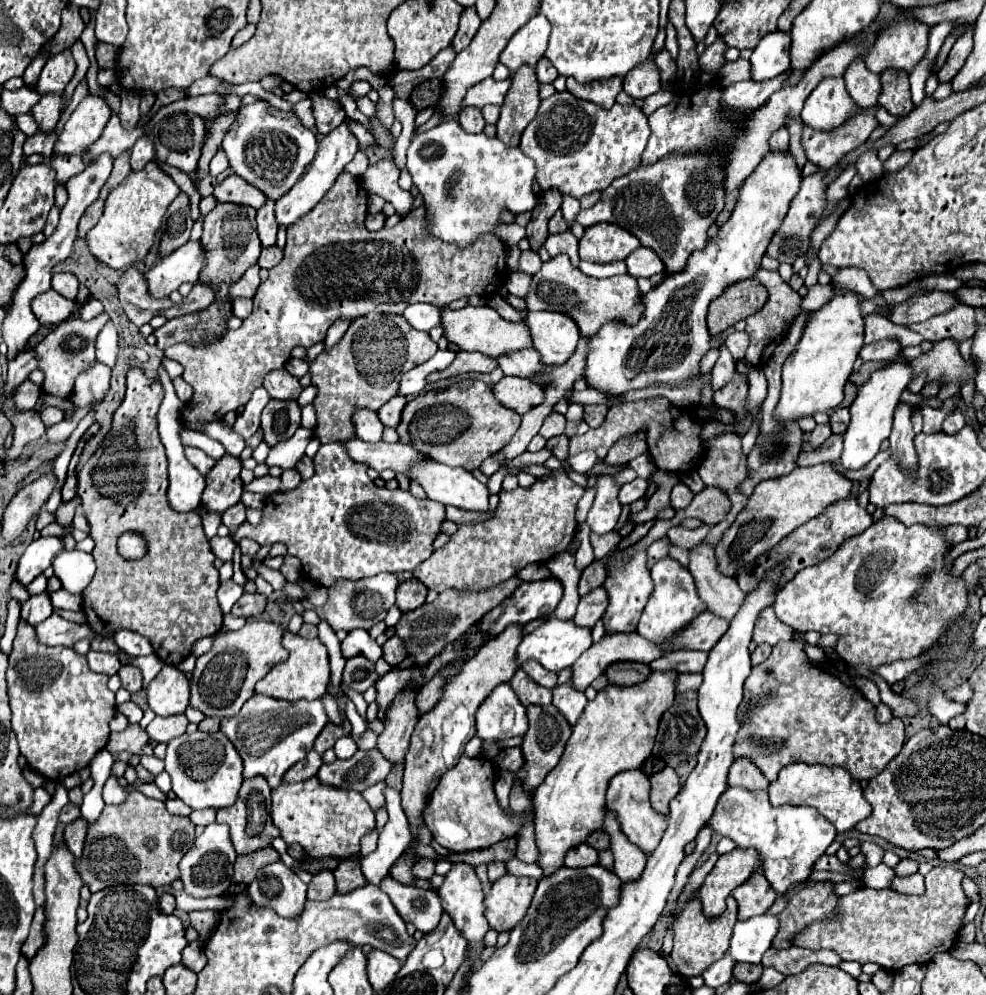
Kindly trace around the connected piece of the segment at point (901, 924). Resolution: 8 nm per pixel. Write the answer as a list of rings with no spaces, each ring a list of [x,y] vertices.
[[[934,867],[926,877],[926,893],[924,895],[902,895],[892,893],[890,889],[870,889],[858,887],[854,893],[842,895],[834,913],[824,921],[814,921],[796,937],[792,937],[792,945],[804,949],[832,949],[844,961],[858,961],[858,963],[876,963],[882,969],[900,969],[904,965],[920,963],[926,965],[936,953],[950,951],[956,945],[958,931],[962,927],[962,919],[966,913],[966,895],[962,891],[962,877],[964,873],[952,867]]]

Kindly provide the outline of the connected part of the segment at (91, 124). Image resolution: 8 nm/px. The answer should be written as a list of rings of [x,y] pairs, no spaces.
[[[86,95],[58,135],[52,155],[84,155],[86,149],[102,135],[110,115],[112,111],[102,97]]]

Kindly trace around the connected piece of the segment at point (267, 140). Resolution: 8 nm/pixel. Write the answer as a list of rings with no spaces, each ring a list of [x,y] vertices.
[[[258,101],[240,107],[236,121],[222,141],[222,151],[228,155],[230,167],[238,177],[260,189],[268,199],[276,201],[292,189],[304,169],[312,163],[318,151],[318,141],[294,113],[284,113],[270,107],[266,101]]]

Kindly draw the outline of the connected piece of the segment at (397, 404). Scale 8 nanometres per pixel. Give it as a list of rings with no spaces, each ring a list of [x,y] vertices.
[[[402,395],[392,397],[392,399],[378,411],[380,421],[382,421],[386,427],[396,427],[396,425],[400,423],[400,415],[402,415],[404,405],[406,405],[406,397],[402,397]]]

